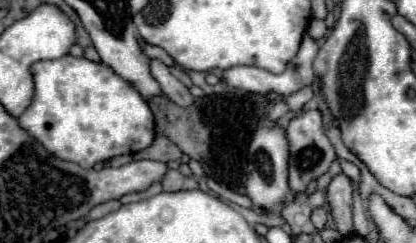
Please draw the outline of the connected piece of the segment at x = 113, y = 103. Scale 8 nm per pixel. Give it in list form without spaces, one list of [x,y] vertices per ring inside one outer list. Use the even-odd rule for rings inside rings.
[[[65,54],[59,60],[35,62],[31,66],[31,74],[35,82],[35,92],[29,108],[19,116],[19,126],[37,142],[41,142],[45,150],[55,158],[81,164],[85,170],[89,170],[97,162],[105,162],[121,154],[133,154],[153,144],[155,118],[151,108],[141,98],[141,94],[133,86],[129,86],[129,82],[125,82],[105,64]]]

